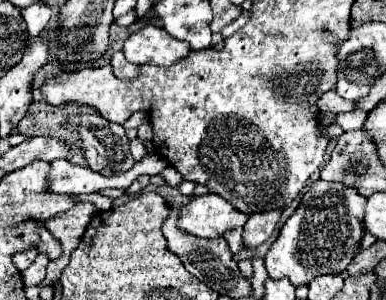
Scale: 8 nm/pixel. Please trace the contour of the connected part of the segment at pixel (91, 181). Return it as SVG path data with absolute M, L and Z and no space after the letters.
M53 160L47 174L47 188L55 194L91 194L103 188L129 188L135 178L137 174L133 168L127 174L107 178L91 172L91 168L75 166L67 160Z

